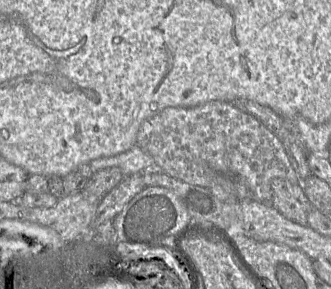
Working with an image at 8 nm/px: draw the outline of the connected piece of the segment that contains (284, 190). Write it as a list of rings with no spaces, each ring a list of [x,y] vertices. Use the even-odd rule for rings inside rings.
[[[276,178],[271,187],[273,207],[290,221],[308,226],[308,213],[313,207],[302,189],[301,182],[297,184]]]

